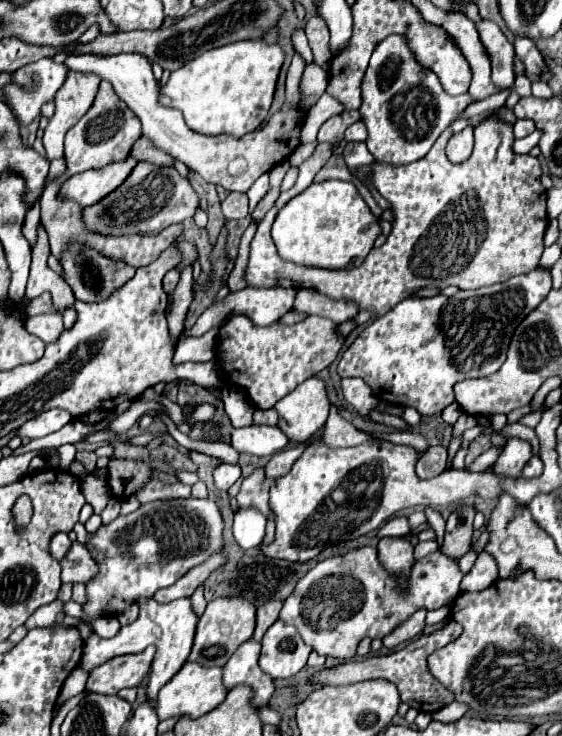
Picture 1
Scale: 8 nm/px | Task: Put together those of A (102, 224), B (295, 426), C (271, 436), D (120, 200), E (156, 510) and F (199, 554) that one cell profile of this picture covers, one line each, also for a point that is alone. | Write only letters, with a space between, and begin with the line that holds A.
A D
B
C
E F

